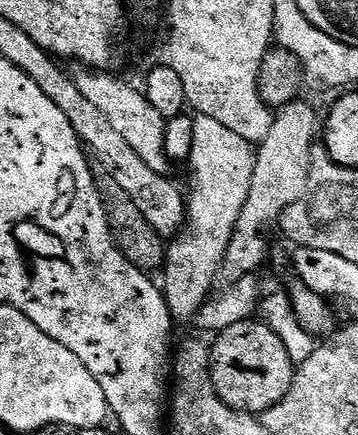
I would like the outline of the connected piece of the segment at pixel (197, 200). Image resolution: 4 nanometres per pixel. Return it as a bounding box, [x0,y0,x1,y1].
[162,115,257,324]

